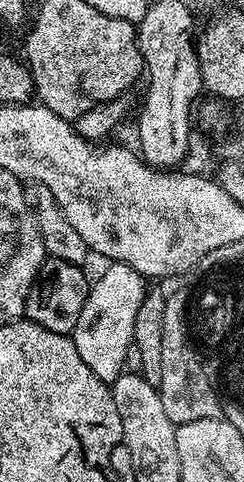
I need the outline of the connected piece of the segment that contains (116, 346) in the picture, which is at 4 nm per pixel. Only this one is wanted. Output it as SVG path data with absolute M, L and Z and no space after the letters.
M112 262L100 274L100 279L93 281L88 288L86 305L78 316L78 324L74 324L70 335L74 348L78 348L78 356L98 380L112 383L122 372L124 365L123 351L132 344L131 332L134 328L134 316L138 312L138 304L142 304L146 293L146 279L134 268L121 262Z

